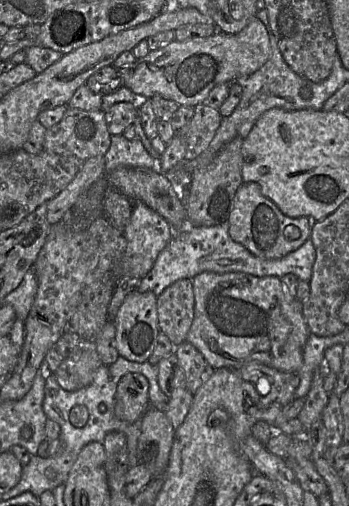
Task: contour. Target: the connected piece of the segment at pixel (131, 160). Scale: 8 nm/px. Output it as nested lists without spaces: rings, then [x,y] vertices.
[[[111,135],[111,144],[104,156],[105,176],[118,167],[159,170],[159,160],[153,158],[139,138],[128,140],[123,135]]]

